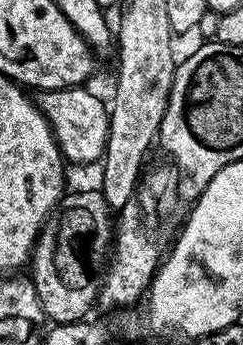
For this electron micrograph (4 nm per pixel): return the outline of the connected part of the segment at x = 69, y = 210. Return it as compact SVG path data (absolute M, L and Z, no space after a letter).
M98 188L87 189L84 193L75 193L70 197L71 194L66 198L62 208L43 226L43 232L35 242L33 256L29 262L29 279L35 284L44 318L57 325L82 322L86 318L83 316L91 308L96 308L105 270L109 264L109 246L113 241L113 213L102 192Z

